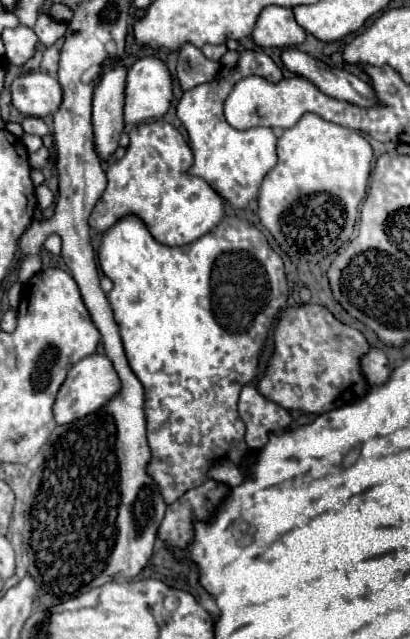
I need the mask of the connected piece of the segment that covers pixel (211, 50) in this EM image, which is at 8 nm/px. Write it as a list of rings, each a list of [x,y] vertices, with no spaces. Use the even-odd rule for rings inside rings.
[[[205,45],[201,51],[205,53],[207,59],[211,59],[211,61],[219,61],[219,59],[225,55],[227,47],[225,47],[225,45]]]

